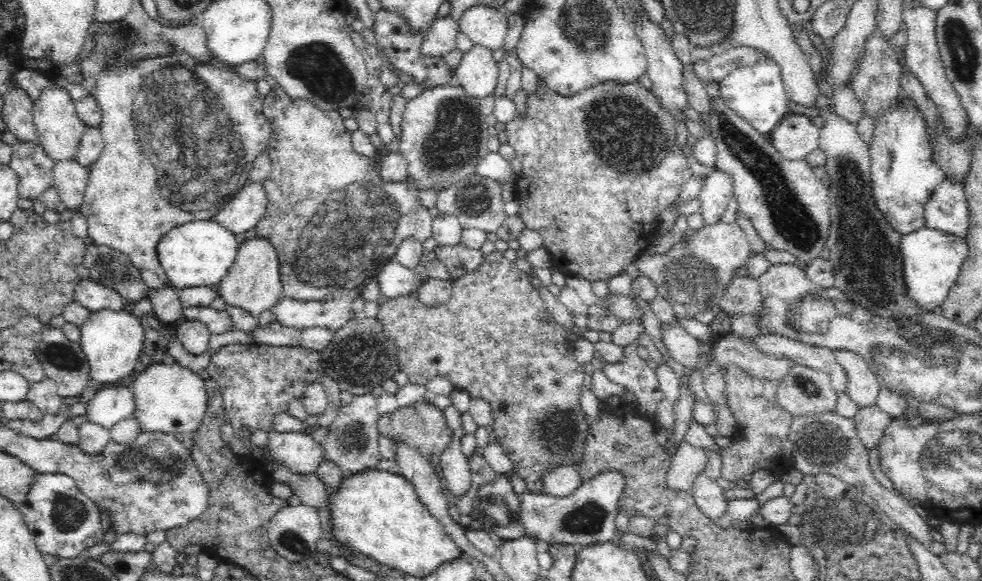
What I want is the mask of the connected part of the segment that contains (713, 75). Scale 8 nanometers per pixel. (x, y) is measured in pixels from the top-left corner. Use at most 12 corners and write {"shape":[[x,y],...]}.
{"shape":[[728,45],[693,63],[704,84],[758,60],[756,49]]}

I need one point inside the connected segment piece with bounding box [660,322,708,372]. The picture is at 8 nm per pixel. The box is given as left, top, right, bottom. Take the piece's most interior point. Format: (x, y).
(684, 349)

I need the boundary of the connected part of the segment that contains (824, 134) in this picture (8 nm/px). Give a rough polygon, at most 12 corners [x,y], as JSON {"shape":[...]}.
{"shape":[[823,117],[835,287],[877,316],[906,295],[902,236],[874,205],[868,146]]}

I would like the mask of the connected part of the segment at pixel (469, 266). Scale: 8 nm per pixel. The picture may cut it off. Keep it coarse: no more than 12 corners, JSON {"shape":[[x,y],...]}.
{"shape":[[461,242],[433,251],[452,278],[480,267],[480,249]]}

